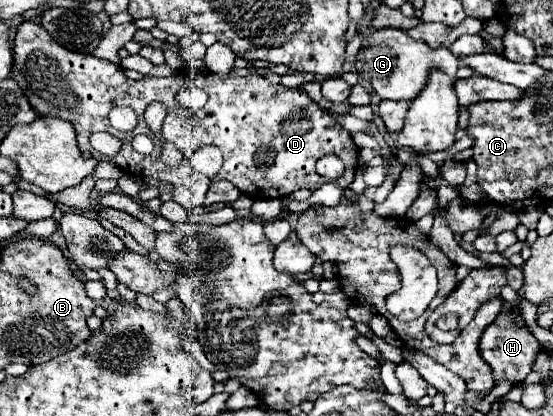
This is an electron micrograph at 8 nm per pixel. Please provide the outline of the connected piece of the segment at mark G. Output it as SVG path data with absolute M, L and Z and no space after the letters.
M380 28L362 40L362 48L356 54L356 72L372 84L380 98L390 100L414 100L426 86L426 78L432 66L438 66L452 80L456 80L458 60L448 48L430 48L424 40L414 40L400 28Z

